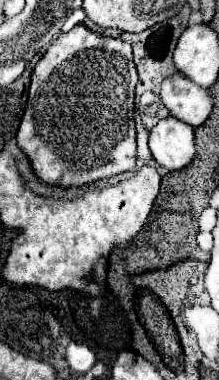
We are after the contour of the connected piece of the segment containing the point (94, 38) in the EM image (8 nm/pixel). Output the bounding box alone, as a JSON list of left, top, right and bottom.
[17,23,137,189]

